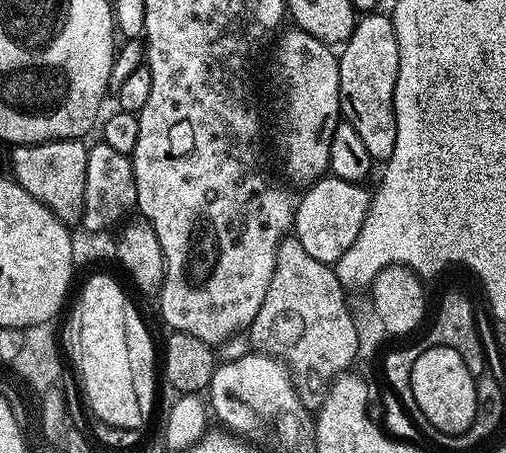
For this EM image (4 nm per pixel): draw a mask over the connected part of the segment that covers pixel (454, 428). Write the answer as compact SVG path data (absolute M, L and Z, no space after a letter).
M449 346L431 347L416 359L410 383L419 409L442 435L460 435L471 427L476 415L476 380L462 353Z

